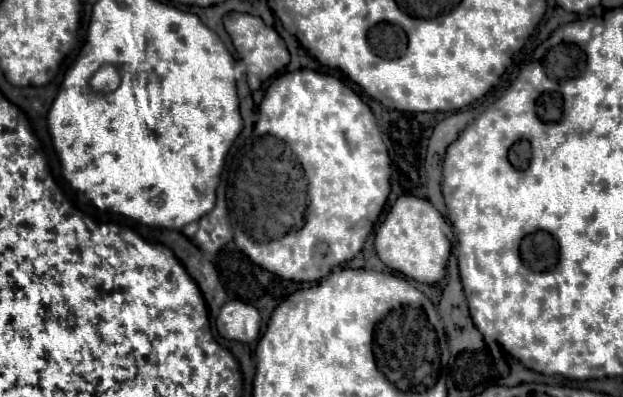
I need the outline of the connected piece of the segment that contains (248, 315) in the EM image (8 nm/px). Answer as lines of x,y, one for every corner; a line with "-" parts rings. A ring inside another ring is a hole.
228,301
220,309
216,329
218,335
224,339
252,343
260,335
260,313
248,303

